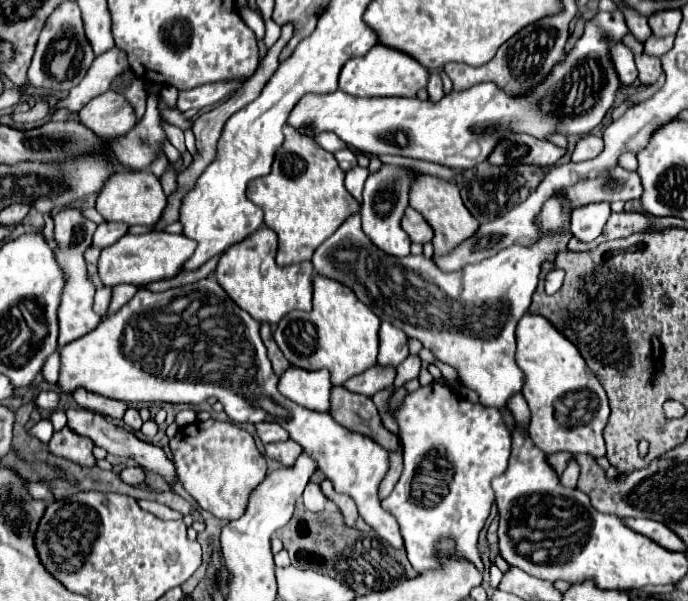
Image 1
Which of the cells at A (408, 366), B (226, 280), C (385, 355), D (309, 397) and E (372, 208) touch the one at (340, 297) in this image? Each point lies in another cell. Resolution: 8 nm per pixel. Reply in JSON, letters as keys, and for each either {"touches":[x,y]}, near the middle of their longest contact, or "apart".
{"A":"apart","B":{"touches":[302,310]},"C":{"touches":[378,343]},"D":{"touches":[315,369]},"E":"apart"}

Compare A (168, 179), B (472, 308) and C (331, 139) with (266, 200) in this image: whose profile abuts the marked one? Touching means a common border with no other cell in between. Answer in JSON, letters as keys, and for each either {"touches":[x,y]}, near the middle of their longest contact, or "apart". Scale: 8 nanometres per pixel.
{"A":"apart","B":{"touches":[333,233]},"C":{"touches":[321,147]}}

